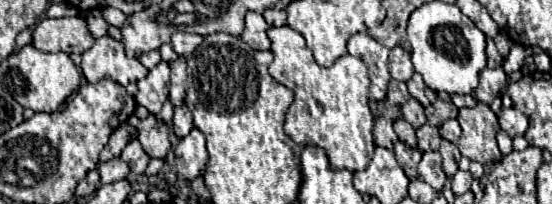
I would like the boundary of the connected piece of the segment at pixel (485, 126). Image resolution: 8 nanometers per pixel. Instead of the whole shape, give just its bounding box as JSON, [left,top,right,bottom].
[458,101,504,165]

